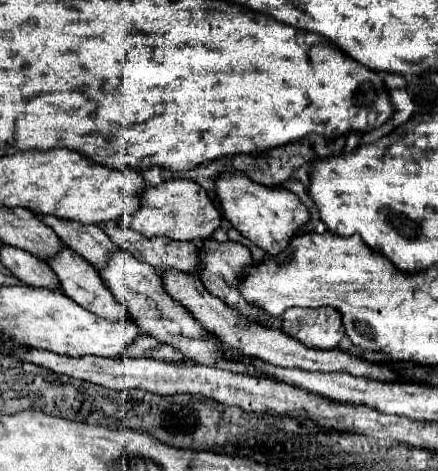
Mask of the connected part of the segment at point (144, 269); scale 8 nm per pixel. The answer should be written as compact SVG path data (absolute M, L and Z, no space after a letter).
M117 248L117 250L109 252L107 264L97 272L99 272L101 280L105 282L105 286L115 294L115 298L129 310L131 318L137 320L137 326L141 326L143 334L151 334L165 344L177 346L185 358L189 358L189 360L193 358L197 364L209 364L209 366L225 368L225 370L229 368L235 372L247 372L253 376L261 376L261 374L257 374L257 370L249 370L249 366L235 366L237 362L217 362L217 358L213 358L213 354L217 354L217 350L221 350L219 342L211 334L207 334L199 326L199 322L193 320L189 312L185 312L185 308L179 302L175 302L173 298L167 296L157 268L153 268L145 262L139 262L127 250Z

